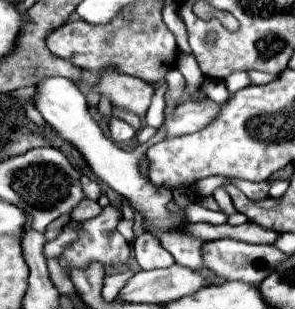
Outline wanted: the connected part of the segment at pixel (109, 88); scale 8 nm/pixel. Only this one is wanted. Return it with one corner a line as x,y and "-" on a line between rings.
102,72
100,82
94,86
94,90
98,94
106,94
110,102
134,112
136,116
146,114
154,94
154,88
148,82
118,72

